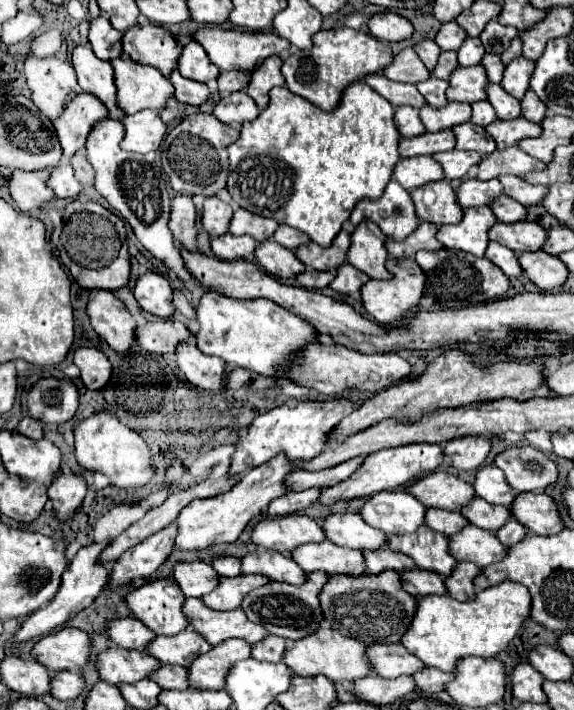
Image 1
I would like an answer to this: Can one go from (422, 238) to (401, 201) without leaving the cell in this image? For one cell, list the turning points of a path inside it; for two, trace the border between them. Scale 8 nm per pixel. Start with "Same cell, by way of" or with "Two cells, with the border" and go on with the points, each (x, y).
Two cells, with the border (388, 238), (400, 242), (404, 241), (407, 237), (409, 237), (410, 234), (413, 234), (418, 229), (418, 226), (422, 222)

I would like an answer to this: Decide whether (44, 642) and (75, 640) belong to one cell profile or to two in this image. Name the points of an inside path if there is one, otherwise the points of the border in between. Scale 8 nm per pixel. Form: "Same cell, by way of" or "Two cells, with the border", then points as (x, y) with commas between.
Same cell, by way of (59, 641)

